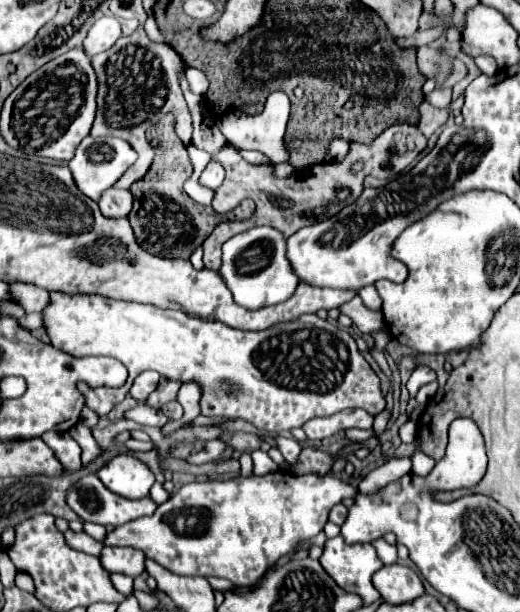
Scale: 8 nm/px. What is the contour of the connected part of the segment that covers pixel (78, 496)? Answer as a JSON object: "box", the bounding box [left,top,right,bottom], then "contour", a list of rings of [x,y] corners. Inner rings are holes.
{"box":[67,475,157,525],"contour":[[[85,475],[83,479],[79,479],[69,491],[67,491],[67,505],[83,519],[83,521],[93,521],[93,523],[99,523],[99,525],[123,525],[123,523],[129,523],[133,519],[139,519],[139,517],[145,517],[145,515],[151,515],[157,505],[145,497],[145,499],[125,499],[125,497],[115,497],[115,493],[111,493],[101,481],[99,477],[95,475]]]}

